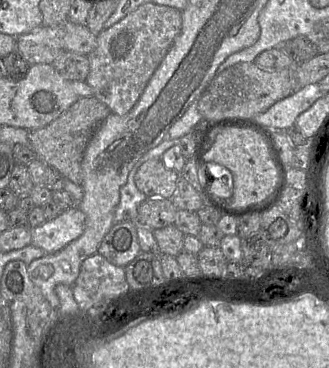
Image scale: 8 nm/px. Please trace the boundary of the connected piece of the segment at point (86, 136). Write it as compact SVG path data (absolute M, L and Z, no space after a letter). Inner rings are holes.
M95 96L79 98L67 111L47 126L30 130L28 133L29 146L38 159L57 170L64 178L82 185L82 158L88 142L98 126L111 113L110 109Z

